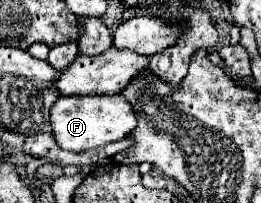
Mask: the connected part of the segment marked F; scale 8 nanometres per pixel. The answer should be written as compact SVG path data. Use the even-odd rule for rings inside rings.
M93 94L93 96L75 96L75 98L57 98L51 106L51 128L59 148L81 152L99 148L109 142L123 140L135 128L135 114L131 104L121 94Z

